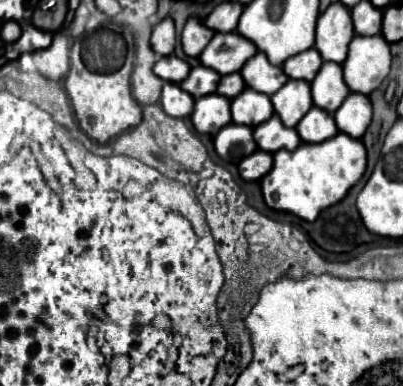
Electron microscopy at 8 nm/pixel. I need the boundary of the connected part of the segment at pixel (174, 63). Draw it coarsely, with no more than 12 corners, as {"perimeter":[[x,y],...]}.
{"perimeter":[[175,54],[161,56],[153,70],[165,82],[183,82],[191,66]]}

